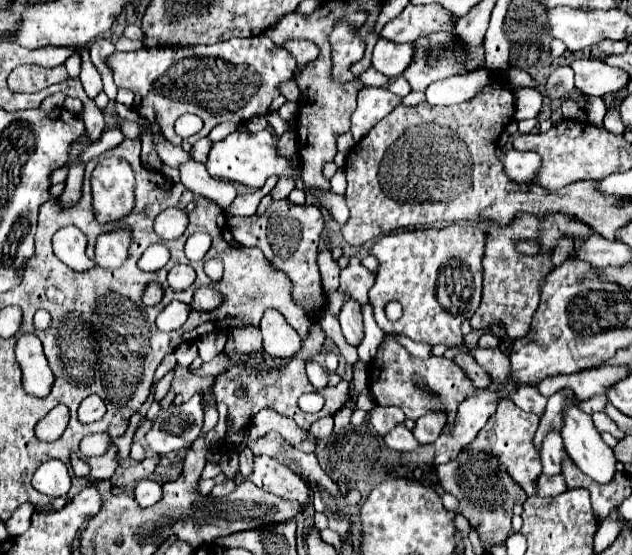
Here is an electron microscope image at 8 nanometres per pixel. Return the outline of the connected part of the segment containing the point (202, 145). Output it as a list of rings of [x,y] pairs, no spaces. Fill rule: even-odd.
[[[204,137],[204,139],[200,139],[196,145],[192,145],[192,149],[190,149],[190,155],[192,155],[196,161],[204,163],[204,159],[208,157],[208,151],[210,151],[210,147],[212,147],[212,141],[210,141],[208,137]]]

